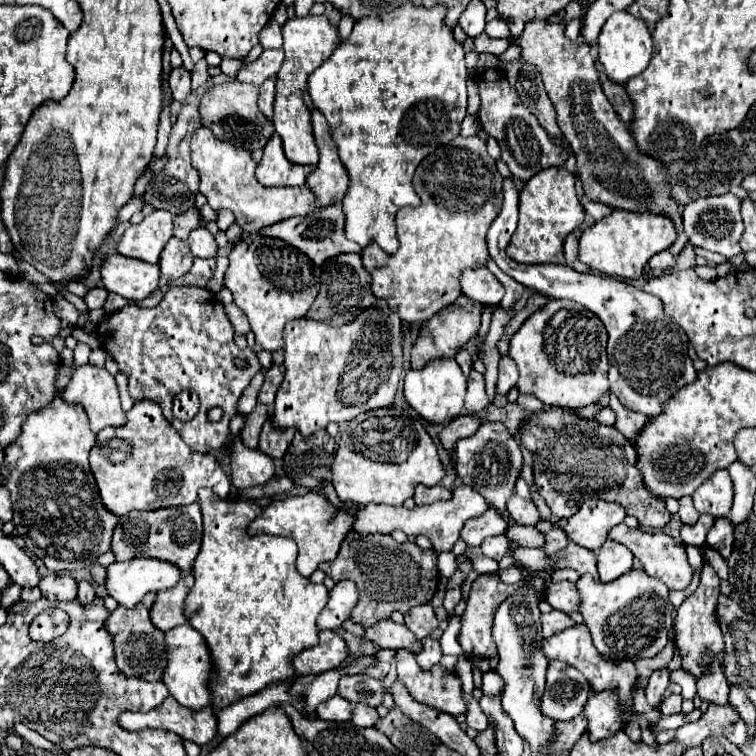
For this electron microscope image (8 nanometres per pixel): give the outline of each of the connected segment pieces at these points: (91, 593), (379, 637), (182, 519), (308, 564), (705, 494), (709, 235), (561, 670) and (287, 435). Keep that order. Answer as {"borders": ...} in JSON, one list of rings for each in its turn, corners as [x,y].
{"borders":[[[[81,580],[81,582],[79,582],[79,594],[77,594],[77,598],[79,598],[79,602],[85,604],[85,606],[93,602],[93,598],[95,598],[95,590],[93,590],[91,582],[87,582],[87,580]]],[[[393,620],[377,622],[375,626],[367,628],[365,636],[379,648],[409,648],[415,654],[419,654],[419,650],[423,648],[423,642],[415,638],[415,634],[411,634],[405,624],[395,624]]],[[[193,502],[191,506],[173,506],[167,510],[151,510],[151,512],[135,510],[119,518],[113,530],[111,552],[115,554],[115,560],[131,560],[135,556],[167,560],[177,564],[187,574],[199,552],[201,536],[203,536],[203,526],[201,526],[199,502]]],[[[309,490],[301,496],[289,496],[283,500],[273,500],[259,518],[255,518],[247,532],[249,534],[275,534],[275,536],[287,536],[293,538],[299,546],[299,556],[297,556],[297,570],[303,576],[311,576],[321,562],[331,562],[343,538],[351,532],[353,526],[353,516],[347,512],[339,512],[323,492],[319,490]]],[[[717,470],[711,478],[699,486],[693,494],[693,504],[699,514],[711,514],[715,518],[729,516],[733,504],[733,482],[727,470]]],[[[731,192],[725,196],[713,196],[713,198],[697,198],[695,202],[689,202],[683,210],[683,224],[685,234],[693,242],[693,246],[719,252],[725,258],[741,254],[739,238],[743,234],[743,218],[741,218],[741,200],[733,196]]],[[[549,662],[545,694],[541,700],[543,712],[553,720],[571,720],[583,712],[589,700],[591,686],[579,670],[565,662]]],[[[271,428],[271,432],[261,432],[259,450],[271,458],[283,458],[285,450],[293,440],[293,434],[295,430],[275,430],[275,428]]]]}

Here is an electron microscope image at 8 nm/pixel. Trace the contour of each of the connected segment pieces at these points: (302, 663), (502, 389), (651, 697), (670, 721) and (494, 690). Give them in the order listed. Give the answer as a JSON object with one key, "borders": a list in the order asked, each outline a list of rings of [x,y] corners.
{"borders":[[[[331,630],[319,632],[319,644],[299,652],[293,658],[293,666],[299,674],[323,674],[337,670],[349,656],[347,642]]],[[[503,356],[499,362],[499,382],[497,382],[497,392],[499,394],[507,394],[509,388],[513,388],[517,384],[519,378],[519,370],[515,366],[515,362],[509,356]]],[[[659,668],[651,674],[649,682],[647,682],[647,688],[645,688],[645,696],[647,696],[647,702],[651,706],[659,706],[665,690],[669,686],[669,670],[667,668]]],[[[695,708],[691,714],[683,714],[683,712],[679,712],[679,714],[675,714],[675,716],[669,716],[669,718],[661,718],[661,722],[655,726],[655,728],[679,728],[679,726],[683,726],[683,724],[687,724],[687,722],[693,722],[693,720],[697,720],[701,716],[701,710],[699,708]]],[[[493,670],[491,672],[487,672],[487,674],[483,674],[483,686],[481,686],[481,690],[483,690],[483,694],[487,694],[487,696],[493,696],[493,694],[499,694],[501,692],[501,686],[503,682],[501,682],[501,676],[497,676]]]]}

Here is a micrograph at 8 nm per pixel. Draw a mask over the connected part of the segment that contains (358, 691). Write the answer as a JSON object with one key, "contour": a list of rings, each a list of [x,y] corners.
{"contour":[[[355,674],[339,680],[337,694],[349,700],[351,704],[367,704],[371,708],[381,706],[383,696],[385,696],[383,682],[377,678],[371,678],[367,674]]]}

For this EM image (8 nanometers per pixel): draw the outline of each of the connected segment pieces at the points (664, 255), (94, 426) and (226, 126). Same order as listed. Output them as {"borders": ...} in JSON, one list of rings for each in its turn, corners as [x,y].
{"borders":[[[[669,250],[661,252],[661,254],[655,254],[651,260],[649,260],[649,266],[653,270],[659,270],[659,272],[665,272],[665,270],[671,270],[675,266],[675,258],[671,256]]],[[[83,364],[79,368],[75,368],[69,384],[63,390],[63,400],[71,402],[71,404],[83,404],[89,422],[91,422],[91,430],[97,434],[101,428],[107,426],[123,426],[125,422],[125,412],[121,408],[119,402],[119,388],[115,378],[103,368],[103,366],[93,366],[93,364]]],[[[225,82],[221,86],[215,86],[213,90],[205,92],[205,96],[201,98],[199,104],[199,114],[201,114],[201,122],[203,126],[211,128],[211,132],[219,138],[225,140],[237,148],[245,148],[245,150],[257,150],[263,148],[269,138],[273,136],[275,128],[273,128],[273,120],[263,116],[263,112],[257,106],[257,98],[259,98],[259,88],[251,86],[251,84],[243,84],[243,82]]]]}

